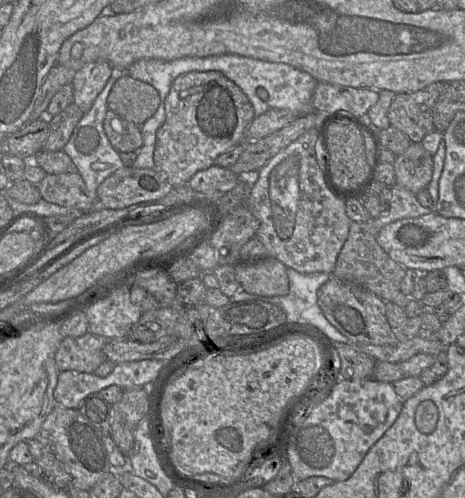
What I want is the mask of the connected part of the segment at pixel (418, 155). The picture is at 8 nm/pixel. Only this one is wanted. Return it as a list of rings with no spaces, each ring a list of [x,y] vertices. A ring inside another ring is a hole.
[[[412,143],[408,149],[396,157],[394,165],[395,183],[414,194],[427,188],[433,175],[433,156],[420,143]]]

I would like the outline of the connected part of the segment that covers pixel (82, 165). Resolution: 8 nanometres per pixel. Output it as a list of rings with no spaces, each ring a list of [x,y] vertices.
[[[113,69],[105,87],[95,99],[90,110],[80,119],[70,140],[63,148],[63,151],[76,165],[77,171],[83,178],[85,186],[93,199],[96,199],[98,186],[111,174],[124,167],[120,157],[120,152],[111,145],[103,125],[104,118],[108,110],[108,95],[114,83],[122,76],[123,73],[125,72]]]

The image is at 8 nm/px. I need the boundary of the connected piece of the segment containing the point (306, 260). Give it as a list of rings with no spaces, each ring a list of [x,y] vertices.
[[[320,122],[297,140],[276,154],[259,170],[259,178],[253,184],[247,207],[259,221],[257,239],[265,246],[269,256],[288,268],[300,273],[332,274],[338,254],[347,239],[351,220],[346,214],[346,204],[327,188],[316,159],[316,147],[320,137]]]

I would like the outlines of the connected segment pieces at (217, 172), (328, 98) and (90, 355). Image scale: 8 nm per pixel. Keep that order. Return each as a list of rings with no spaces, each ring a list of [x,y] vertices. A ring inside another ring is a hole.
[[[218,165],[196,172],[188,186],[202,193],[225,193],[234,188],[239,177],[230,169]]]
[[[318,82],[311,99],[313,111],[326,117],[344,113],[365,122],[361,116],[376,104],[380,92],[375,89],[353,88]]]
[[[90,332],[78,338],[64,337],[55,355],[58,370],[94,373],[106,360],[104,346],[107,341]]]

